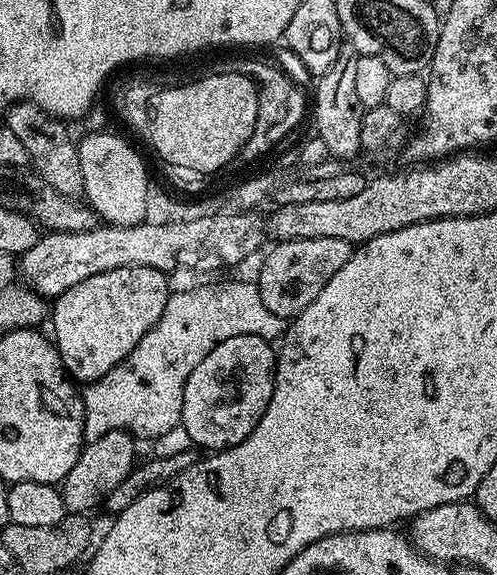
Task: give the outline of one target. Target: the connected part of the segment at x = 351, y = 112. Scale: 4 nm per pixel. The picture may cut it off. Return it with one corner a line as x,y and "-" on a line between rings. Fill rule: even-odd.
350,44
341,45
338,60
330,64
326,73
319,75
316,86
315,133
328,145
329,155
336,160
352,158
361,153
358,135
362,130
365,107
358,100
355,81
355,63
358,55

